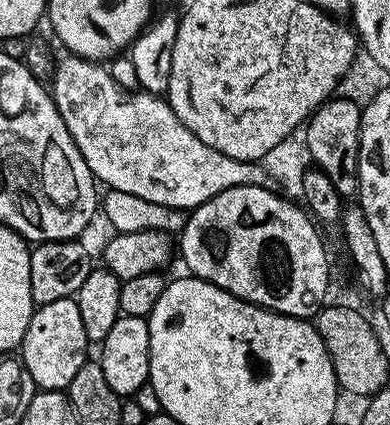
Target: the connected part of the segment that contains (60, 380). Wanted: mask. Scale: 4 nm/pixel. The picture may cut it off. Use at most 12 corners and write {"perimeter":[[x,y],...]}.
{"perimeter":[[74,298],[35,309],[20,357],[38,390],[65,391],[87,362]]}

